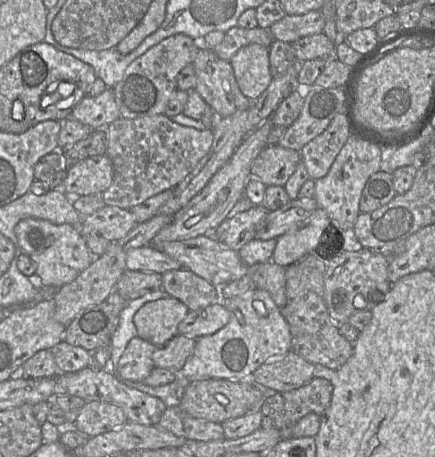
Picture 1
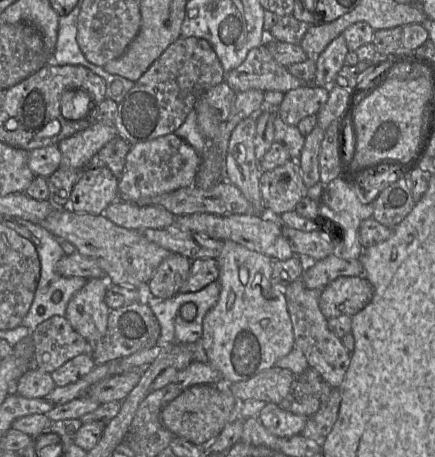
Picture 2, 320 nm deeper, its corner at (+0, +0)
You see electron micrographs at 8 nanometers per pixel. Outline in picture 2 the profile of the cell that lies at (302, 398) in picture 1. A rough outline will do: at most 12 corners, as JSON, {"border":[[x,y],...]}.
{"border":[[313,368],[295,376],[277,405],[309,417],[332,387]]}

